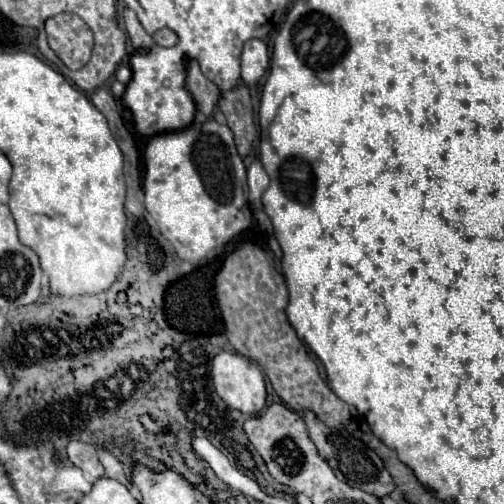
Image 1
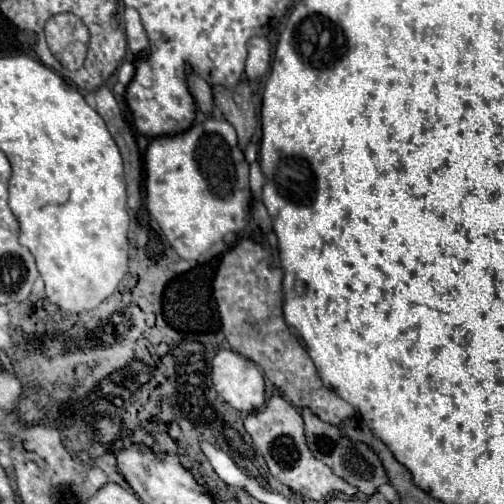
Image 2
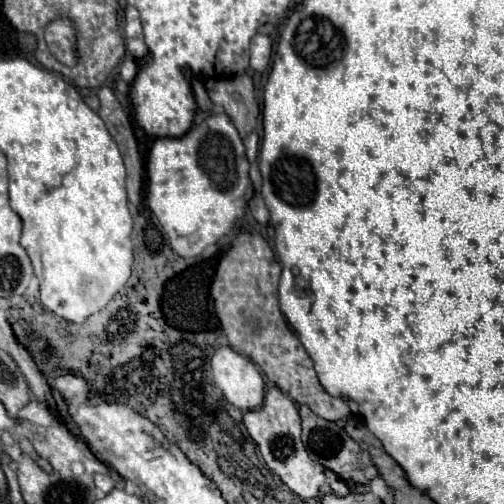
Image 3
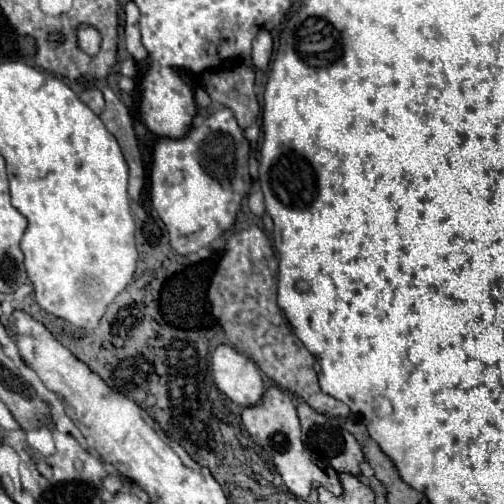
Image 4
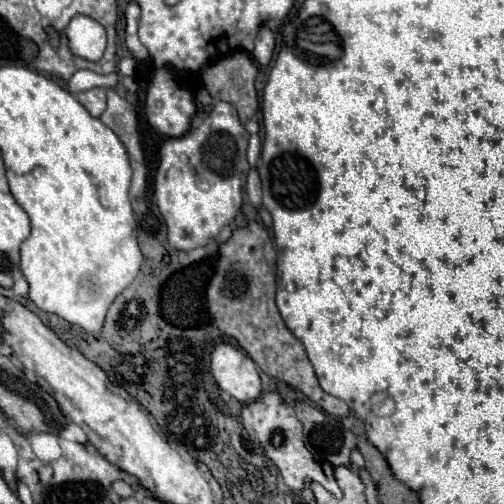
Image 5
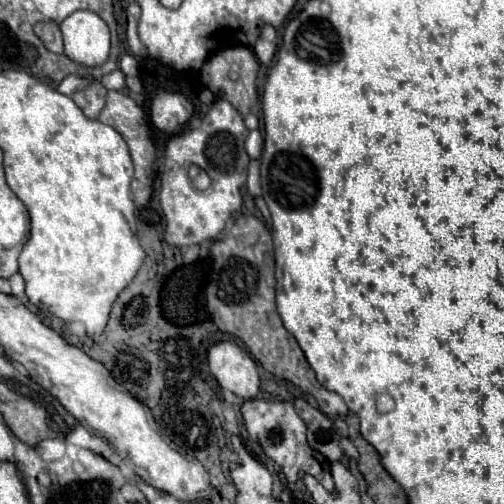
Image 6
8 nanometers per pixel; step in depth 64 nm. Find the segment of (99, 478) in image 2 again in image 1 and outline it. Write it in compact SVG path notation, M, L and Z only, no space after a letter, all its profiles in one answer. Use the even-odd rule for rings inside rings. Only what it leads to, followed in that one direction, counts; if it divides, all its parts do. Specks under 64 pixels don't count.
M72 440L66 446L66 452L68 452L68 460L76 468L80 468L84 472L84 478L88 482L96 482L98 478L104 476L104 466L100 464L98 452L96 452L96 448L92 444L84 444L84 442Z

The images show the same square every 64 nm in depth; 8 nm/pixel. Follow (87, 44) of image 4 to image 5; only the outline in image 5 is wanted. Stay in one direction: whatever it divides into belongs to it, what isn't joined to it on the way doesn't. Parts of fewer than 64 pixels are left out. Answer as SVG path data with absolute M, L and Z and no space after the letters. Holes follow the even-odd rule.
M74 16L66 28L70 48L86 60L100 60L106 50L106 30L88 16Z

